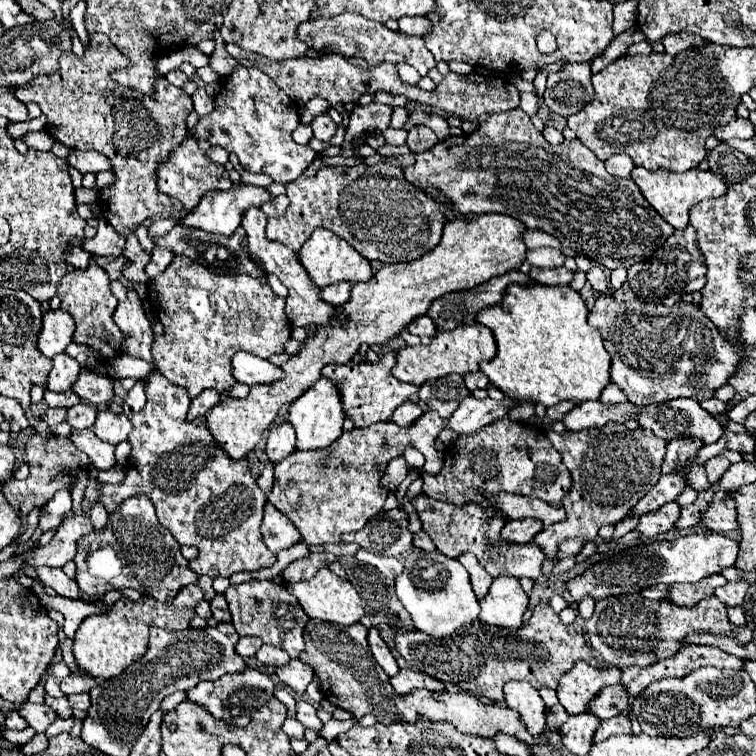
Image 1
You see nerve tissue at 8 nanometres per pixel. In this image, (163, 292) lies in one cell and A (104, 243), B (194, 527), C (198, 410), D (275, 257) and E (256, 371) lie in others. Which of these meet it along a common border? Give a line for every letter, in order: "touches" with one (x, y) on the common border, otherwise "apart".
A: apart
B: touches (173, 382)
C: touches (208, 389)
D: touches (286, 314)
E: touches (245, 352)

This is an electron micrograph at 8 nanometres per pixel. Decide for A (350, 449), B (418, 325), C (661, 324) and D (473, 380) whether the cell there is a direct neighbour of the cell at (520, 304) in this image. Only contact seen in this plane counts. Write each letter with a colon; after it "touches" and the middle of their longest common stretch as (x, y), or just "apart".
A: touches (514, 399)
B: apart
C: touches (603, 344)
D: touches (485, 374)

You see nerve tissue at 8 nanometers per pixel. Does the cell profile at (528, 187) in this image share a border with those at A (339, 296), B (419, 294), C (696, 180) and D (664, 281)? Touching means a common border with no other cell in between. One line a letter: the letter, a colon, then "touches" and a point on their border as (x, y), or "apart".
A: apart
B: touches (503, 214)
C: touches (651, 205)
D: touches (652, 254)

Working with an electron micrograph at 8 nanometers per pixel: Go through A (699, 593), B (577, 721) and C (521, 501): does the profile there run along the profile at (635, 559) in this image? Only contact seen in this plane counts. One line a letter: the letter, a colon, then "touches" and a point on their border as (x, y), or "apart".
A: touches (694, 582)
B: apart
C: apart

